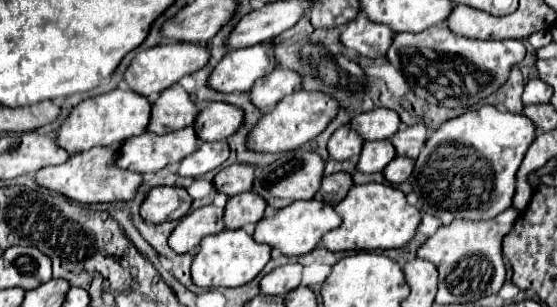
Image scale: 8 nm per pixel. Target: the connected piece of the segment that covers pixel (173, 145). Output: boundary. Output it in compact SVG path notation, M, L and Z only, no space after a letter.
M184 127L180 131L154 135L142 133L126 139L126 143L118 151L118 167L136 171L136 173L154 173L164 169L166 165L180 163L186 155L194 153L198 145L198 137L192 127Z

